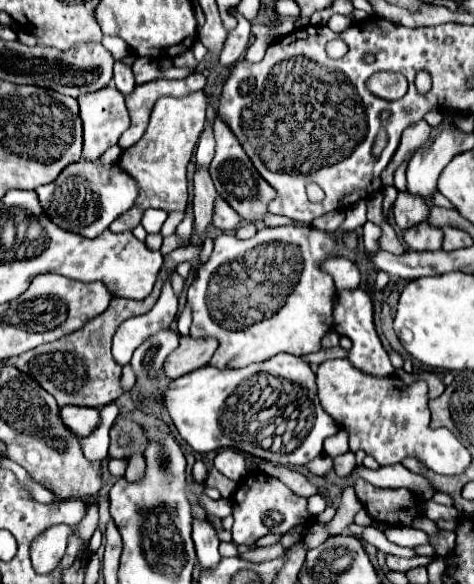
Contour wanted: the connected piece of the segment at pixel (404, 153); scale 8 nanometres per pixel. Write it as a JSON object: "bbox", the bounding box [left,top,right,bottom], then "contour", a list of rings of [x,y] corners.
{"bbox":[381,120,432,188],"contour":[[[421,120],[421,124],[413,124],[413,128],[407,128],[407,130],[403,132],[401,142],[399,142],[399,148],[397,148],[397,152],[393,154],[393,160],[387,164],[385,172],[381,172],[381,180],[383,180],[383,186],[385,186],[385,188],[393,186],[393,172],[397,170],[397,166],[399,166],[401,162],[409,160],[419,146],[423,146],[423,144],[427,142],[429,132],[432,132],[432,127],[429,126],[425,120]]]}

